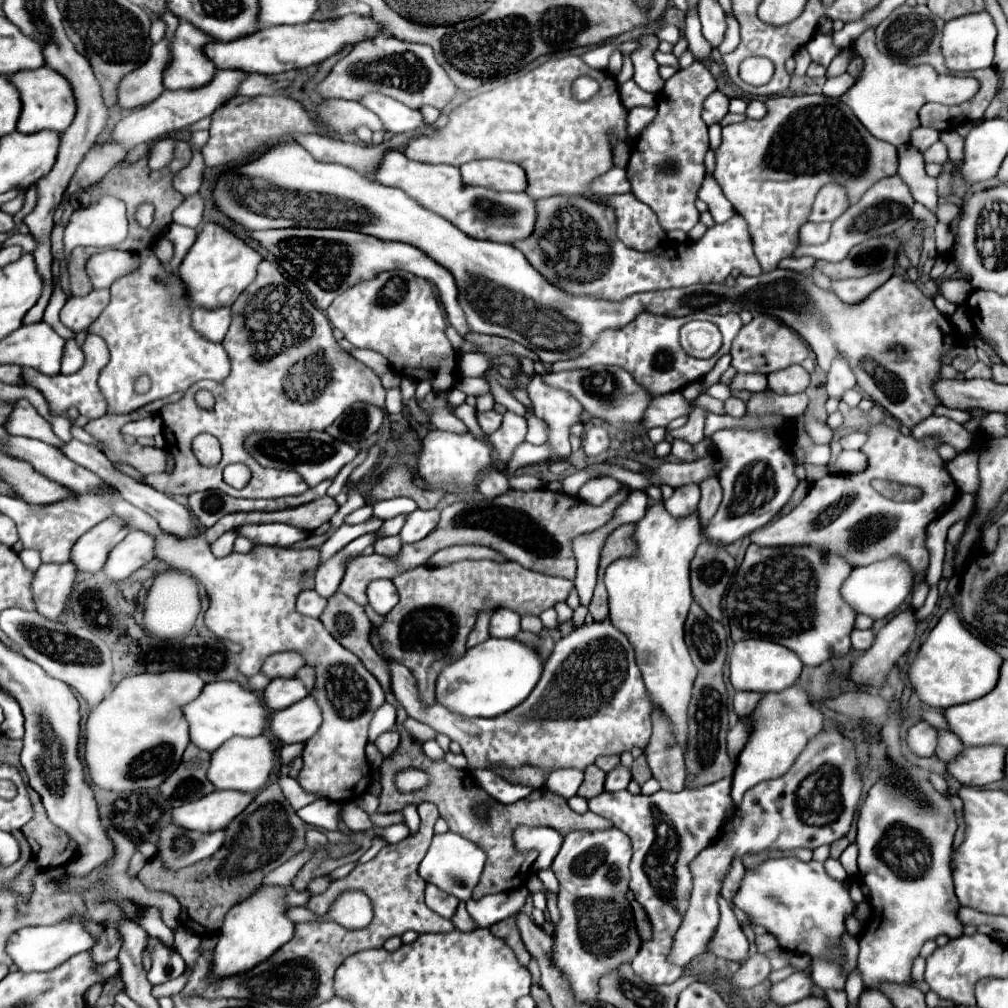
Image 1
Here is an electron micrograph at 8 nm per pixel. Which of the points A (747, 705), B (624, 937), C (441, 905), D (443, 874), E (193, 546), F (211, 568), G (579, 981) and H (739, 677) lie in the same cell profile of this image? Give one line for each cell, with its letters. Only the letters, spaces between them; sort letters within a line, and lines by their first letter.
A
B G
C
D
E F
H

